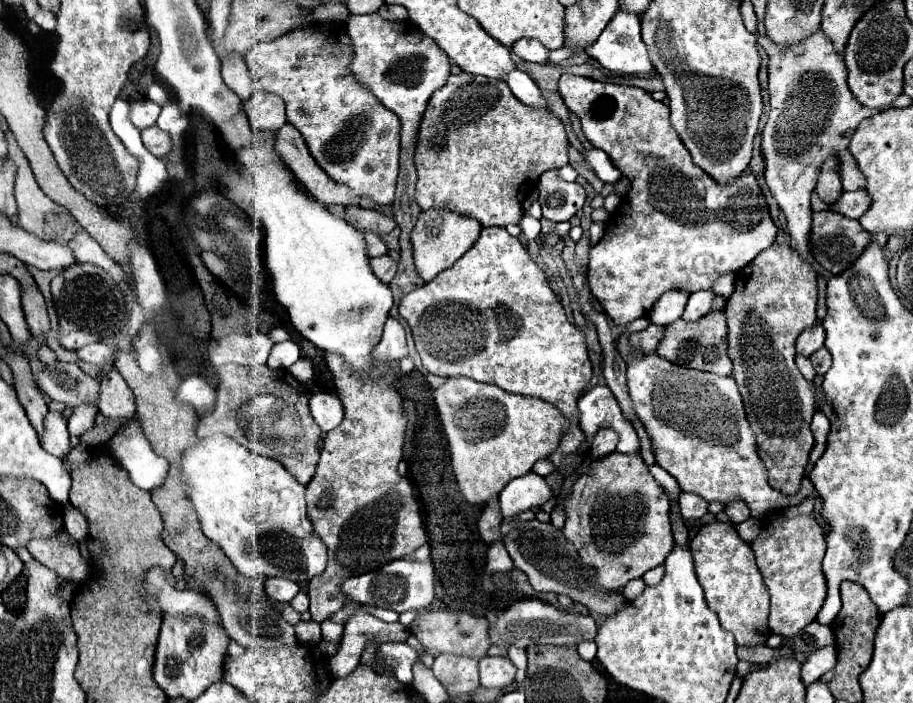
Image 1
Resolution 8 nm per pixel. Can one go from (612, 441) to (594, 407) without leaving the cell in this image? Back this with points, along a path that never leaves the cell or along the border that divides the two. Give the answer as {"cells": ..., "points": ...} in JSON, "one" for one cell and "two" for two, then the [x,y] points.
{"cells":"two","points":[[586,456],[594,435],[600,429],[613,429],[617,432],[619,435],[617,451]]}

